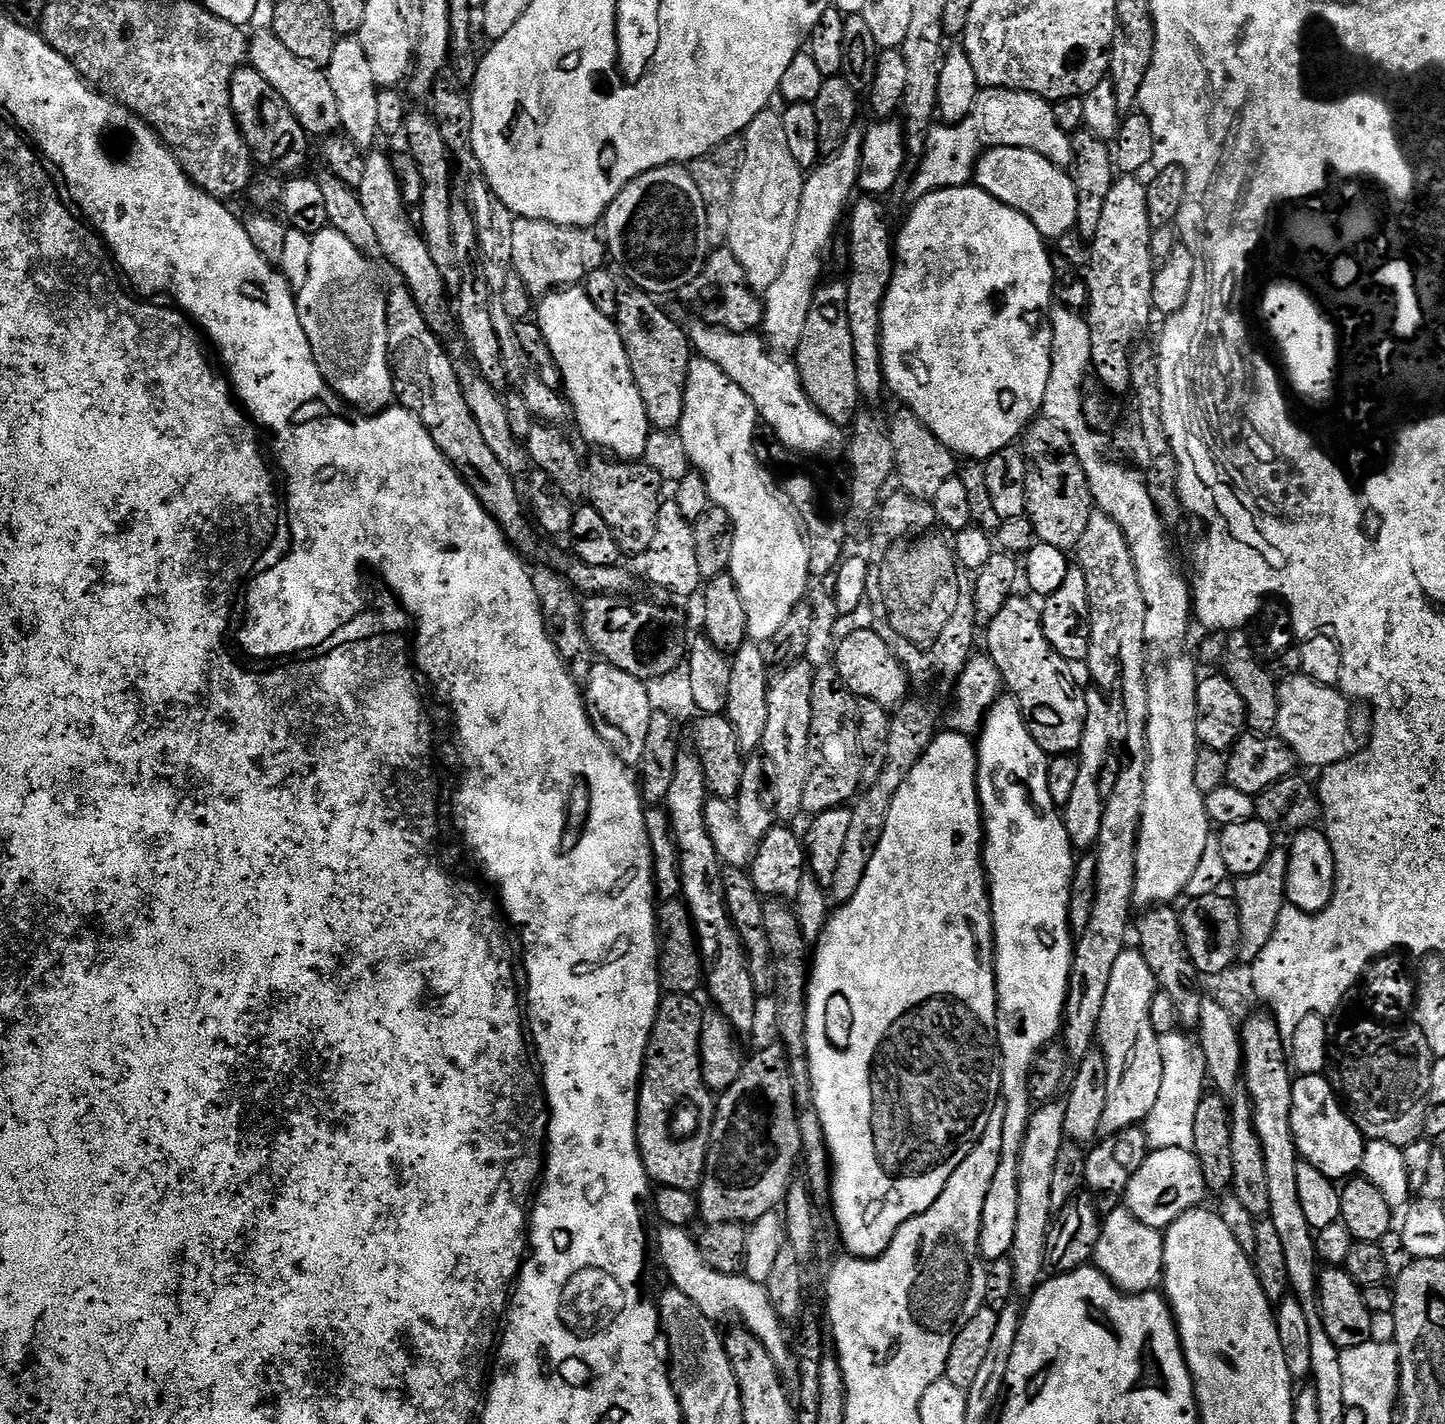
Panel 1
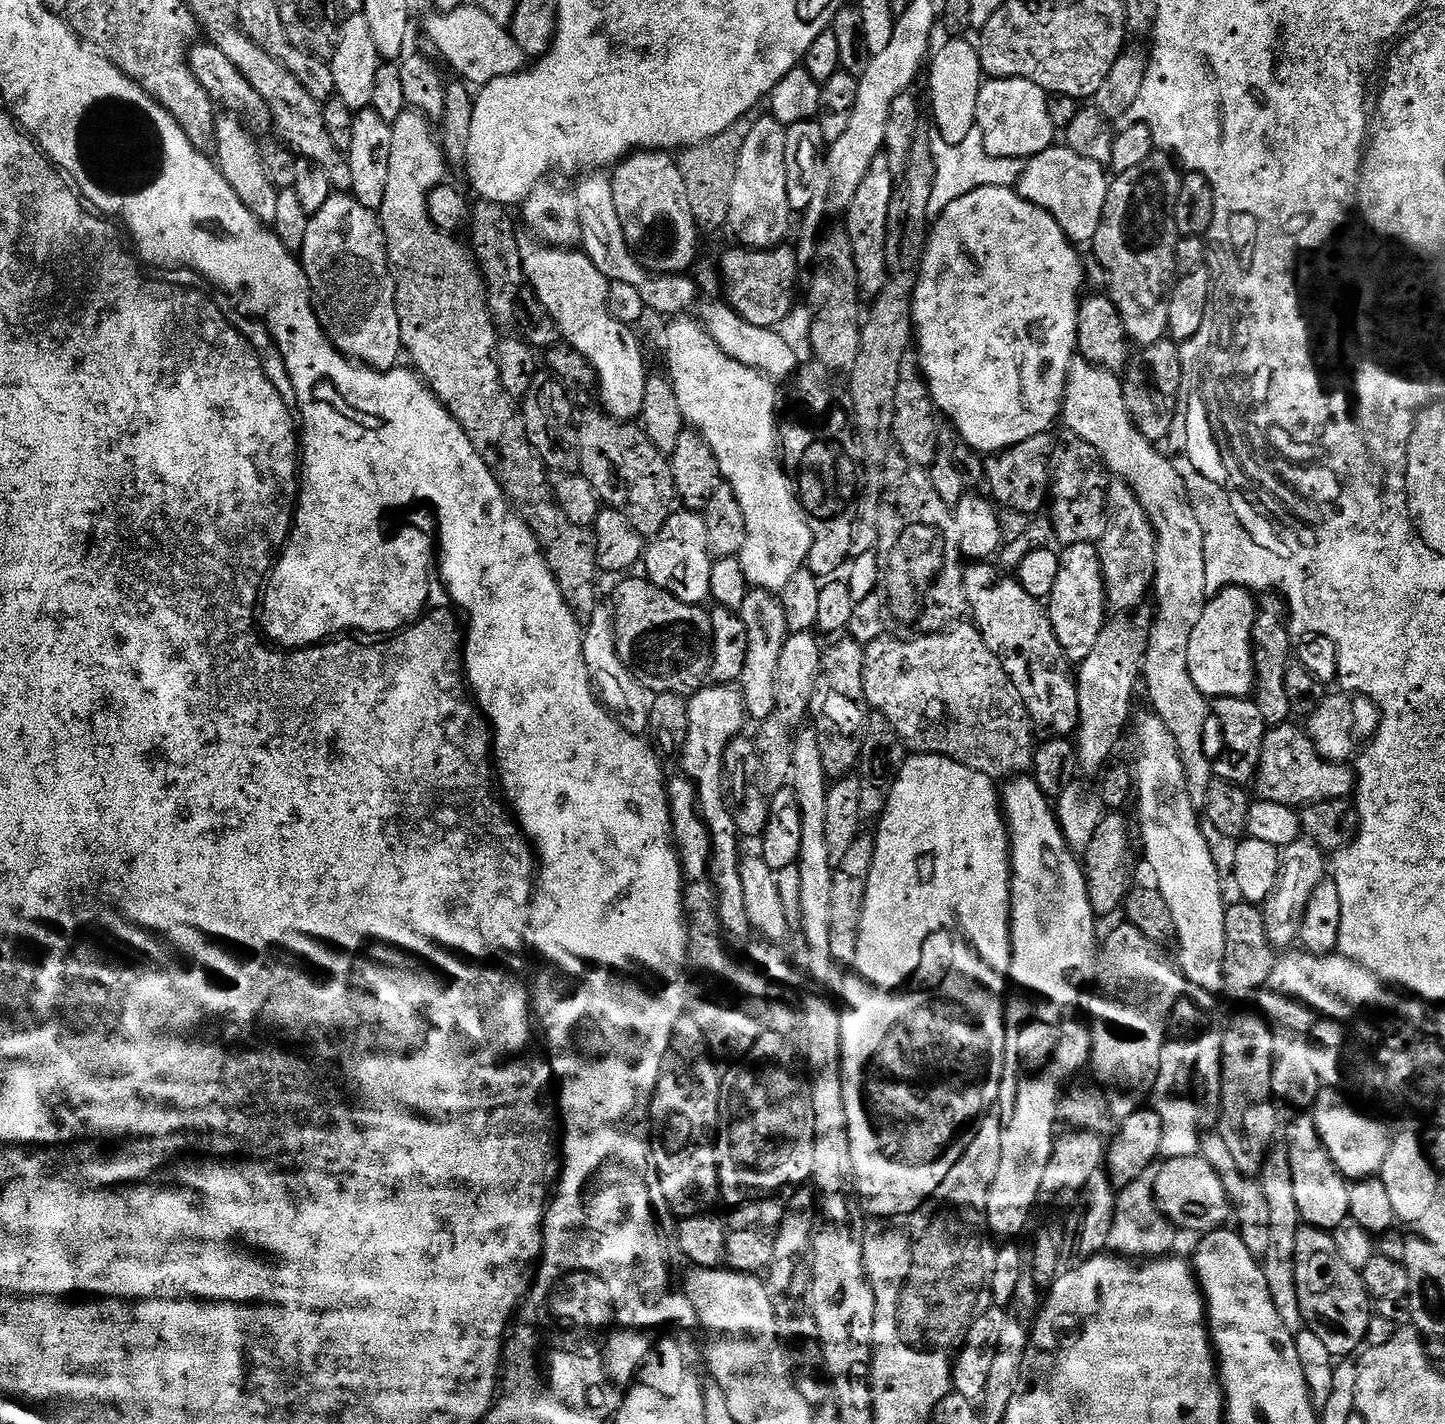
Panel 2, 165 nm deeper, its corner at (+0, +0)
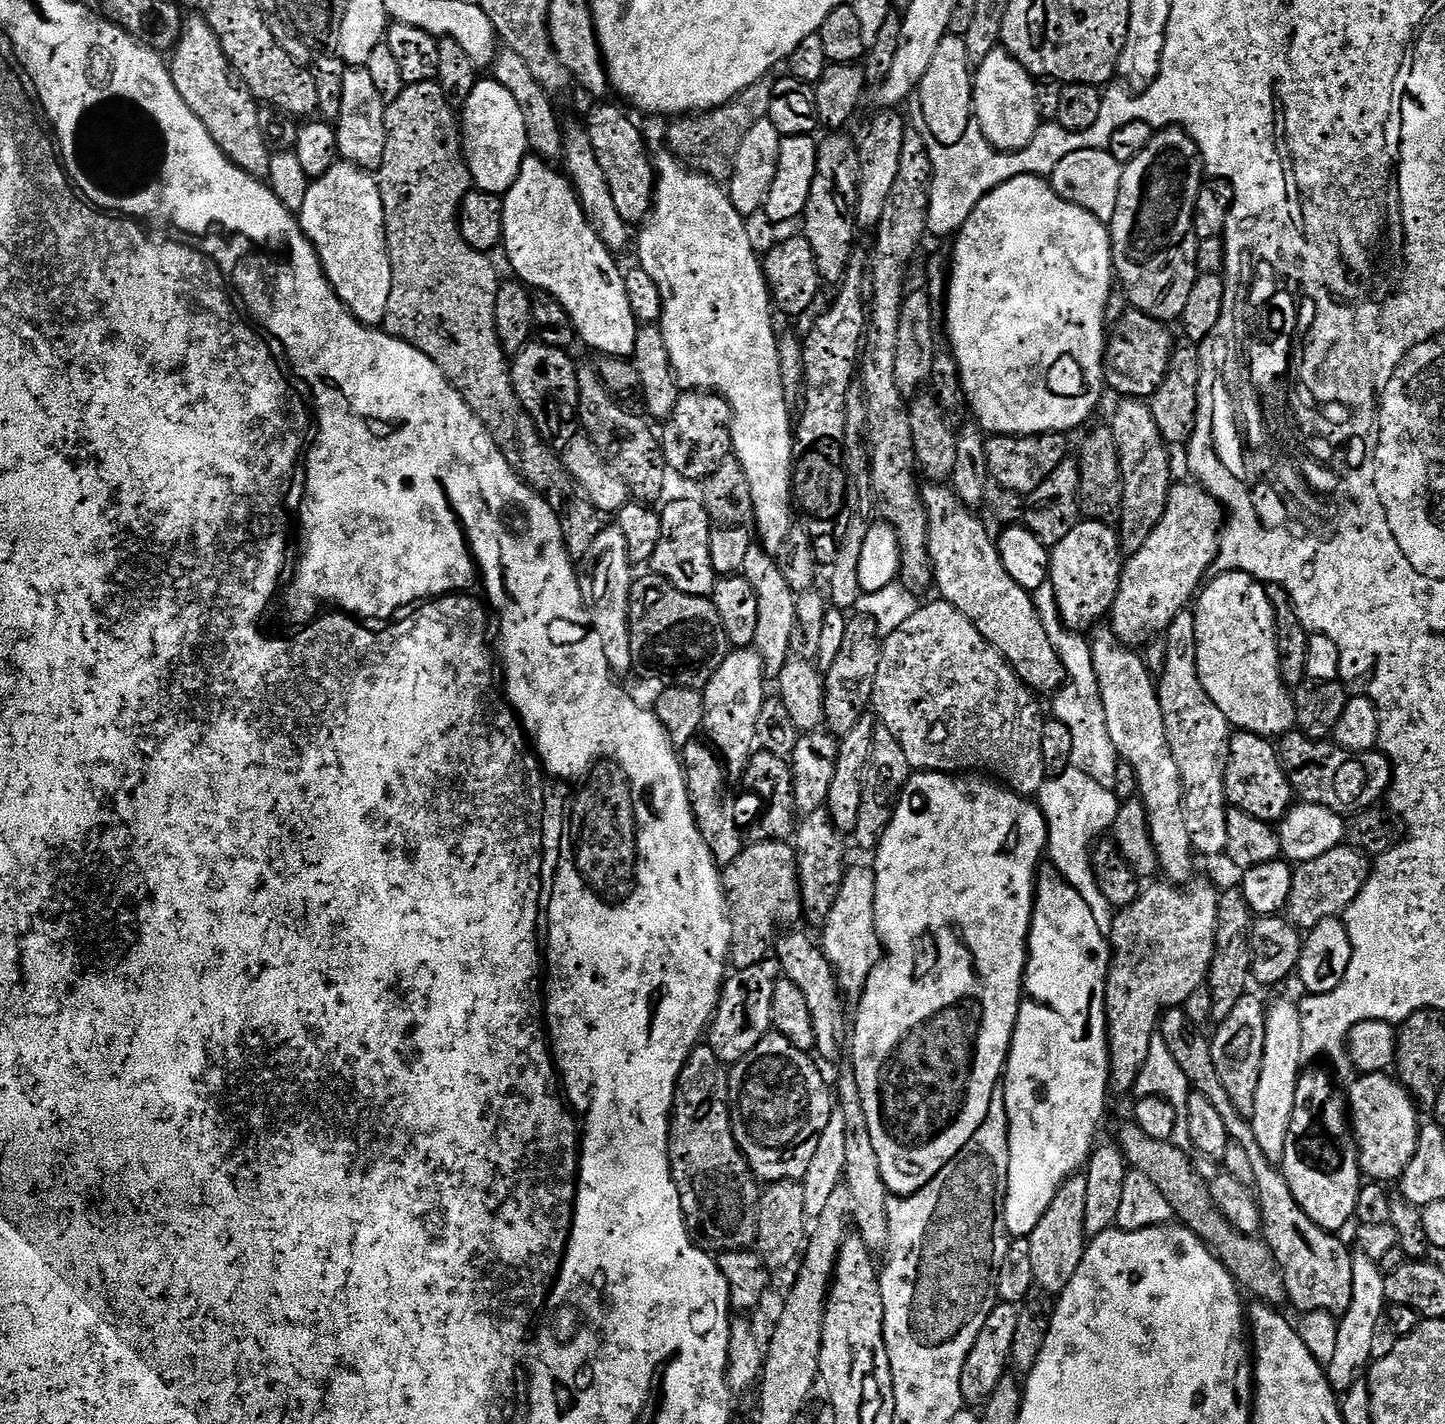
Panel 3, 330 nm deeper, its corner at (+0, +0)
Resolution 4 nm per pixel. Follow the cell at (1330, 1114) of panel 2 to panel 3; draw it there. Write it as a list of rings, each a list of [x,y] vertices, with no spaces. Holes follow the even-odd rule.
[[[1370,1072],[1357,1075],[1355,1078],[1357,1080],[1346,1088],[1346,1099],[1352,1135],[1356,1137],[1356,1147],[1360,1153],[1360,1171],[1372,1182],[1399,1181],[1406,1166],[1410,1166],[1410,1160],[1414,1158],[1414,1150],[1418,1146],[1422,1127],[1422,1120],[1416,1117],[1418,1105],[1412,1099],[1412,1095],[1404,1089],[1403,1084],[1391,1075],[1383,1072]]]

